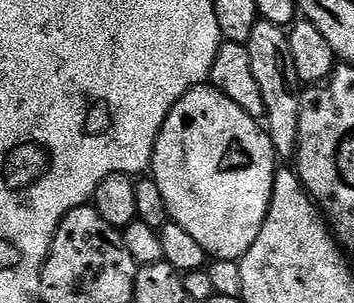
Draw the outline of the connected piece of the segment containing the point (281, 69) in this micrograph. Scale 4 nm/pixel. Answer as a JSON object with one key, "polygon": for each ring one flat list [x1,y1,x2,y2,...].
{"polygon":[[259,20,255,28,251,28,247,45,251,56,251,72,255,72,255,80,259,80,259,92,263,92,263,125,269,131,269,139,277,150,278,159,292,159,297,152,301,95,295,64,291,60,288,33,282,27]]}

